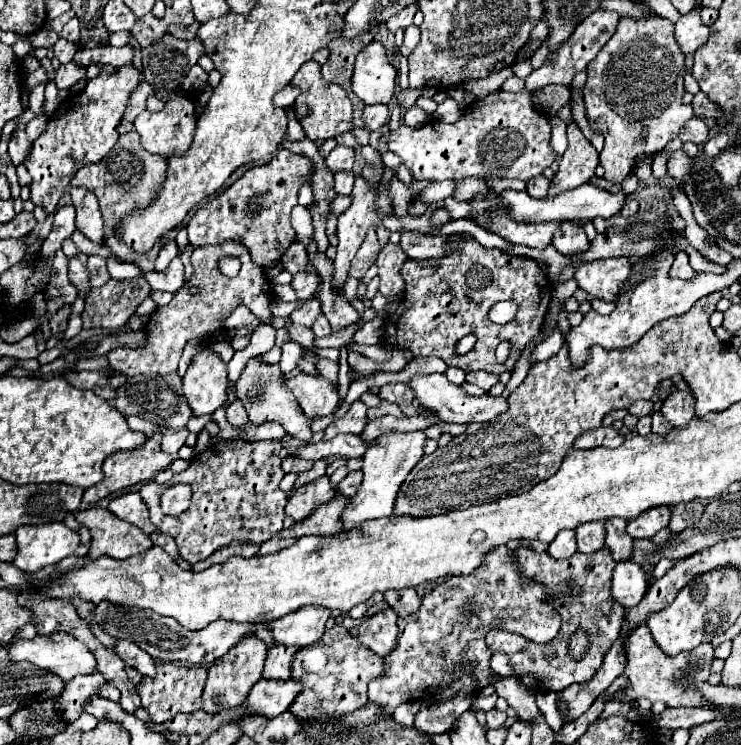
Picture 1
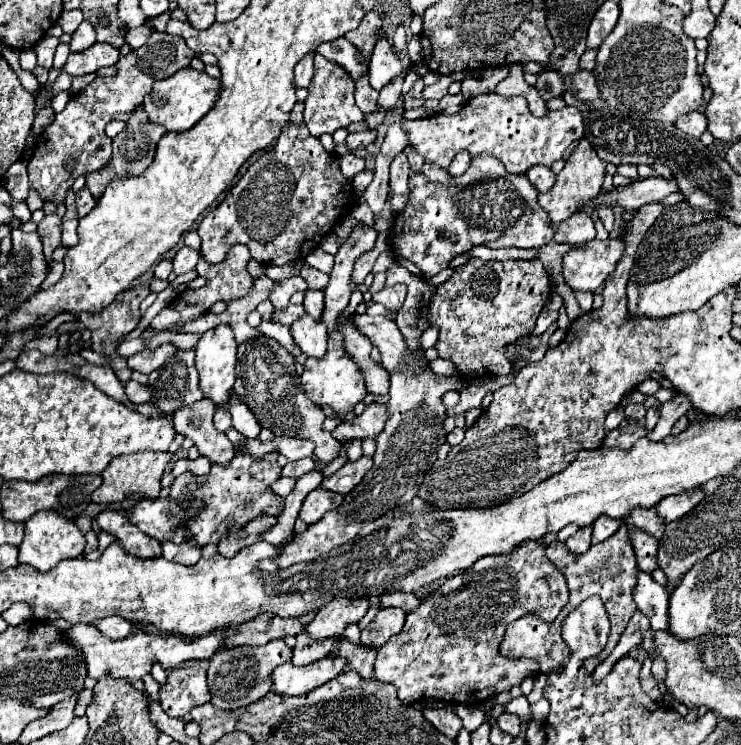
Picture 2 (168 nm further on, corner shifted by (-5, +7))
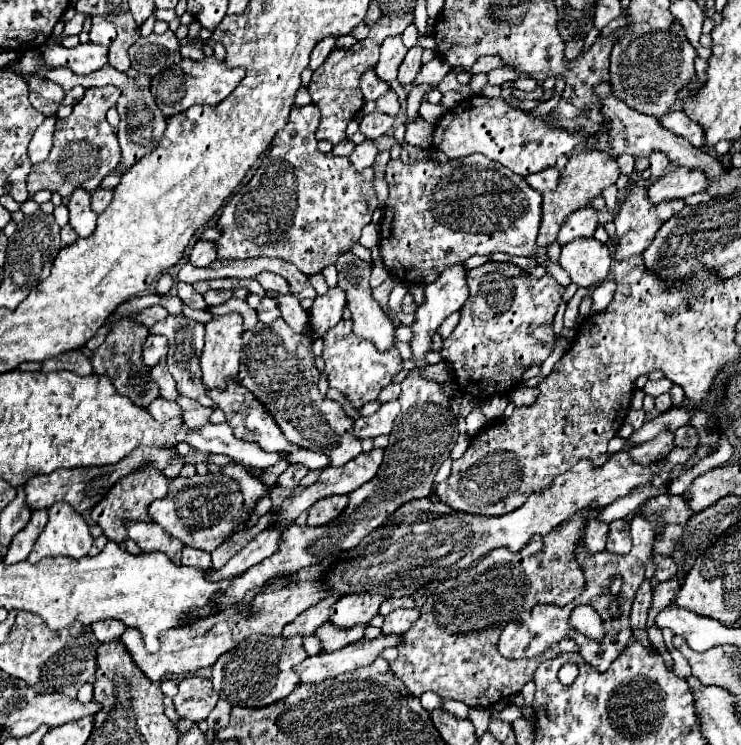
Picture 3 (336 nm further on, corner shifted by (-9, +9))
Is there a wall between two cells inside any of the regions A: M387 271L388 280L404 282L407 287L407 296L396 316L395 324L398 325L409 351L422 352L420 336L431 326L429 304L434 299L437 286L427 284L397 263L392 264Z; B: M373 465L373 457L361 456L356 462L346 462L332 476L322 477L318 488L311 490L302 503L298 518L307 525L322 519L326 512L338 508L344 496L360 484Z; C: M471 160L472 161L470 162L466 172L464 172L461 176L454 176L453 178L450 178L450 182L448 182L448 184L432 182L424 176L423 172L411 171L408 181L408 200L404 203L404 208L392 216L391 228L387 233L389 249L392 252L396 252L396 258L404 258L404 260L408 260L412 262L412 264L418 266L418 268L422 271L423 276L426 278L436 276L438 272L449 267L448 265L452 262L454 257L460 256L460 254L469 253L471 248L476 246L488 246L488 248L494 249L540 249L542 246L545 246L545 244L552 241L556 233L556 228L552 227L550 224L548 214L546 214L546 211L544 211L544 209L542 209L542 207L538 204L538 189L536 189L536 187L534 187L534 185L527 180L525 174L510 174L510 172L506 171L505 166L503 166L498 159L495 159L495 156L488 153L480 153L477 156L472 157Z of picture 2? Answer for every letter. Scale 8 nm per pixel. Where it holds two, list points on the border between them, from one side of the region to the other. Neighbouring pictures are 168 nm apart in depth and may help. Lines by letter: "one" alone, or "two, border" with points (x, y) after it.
A: one
B: two, border (318, 487), (331, 491), (344, 495)
C: one

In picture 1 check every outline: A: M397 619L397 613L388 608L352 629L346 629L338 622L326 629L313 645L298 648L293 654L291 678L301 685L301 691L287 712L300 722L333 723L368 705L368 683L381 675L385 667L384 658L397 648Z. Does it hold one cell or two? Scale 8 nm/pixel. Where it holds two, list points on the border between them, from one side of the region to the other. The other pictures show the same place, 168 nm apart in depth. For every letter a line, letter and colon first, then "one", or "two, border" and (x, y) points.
A: two, border (350, 629), (363, 645), (384, 657)

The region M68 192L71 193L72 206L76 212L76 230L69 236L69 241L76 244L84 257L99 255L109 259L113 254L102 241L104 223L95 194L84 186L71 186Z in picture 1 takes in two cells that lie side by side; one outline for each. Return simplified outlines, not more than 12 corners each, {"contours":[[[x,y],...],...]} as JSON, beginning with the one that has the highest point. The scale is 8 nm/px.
{"contours":[[[84,186],[68,192],[76,228],[100,243],[104,223],[95,194]],[[76,228],[69,236],[81,255],[99,255],[109,259],[113,254],[103,241],[90,241]]]}

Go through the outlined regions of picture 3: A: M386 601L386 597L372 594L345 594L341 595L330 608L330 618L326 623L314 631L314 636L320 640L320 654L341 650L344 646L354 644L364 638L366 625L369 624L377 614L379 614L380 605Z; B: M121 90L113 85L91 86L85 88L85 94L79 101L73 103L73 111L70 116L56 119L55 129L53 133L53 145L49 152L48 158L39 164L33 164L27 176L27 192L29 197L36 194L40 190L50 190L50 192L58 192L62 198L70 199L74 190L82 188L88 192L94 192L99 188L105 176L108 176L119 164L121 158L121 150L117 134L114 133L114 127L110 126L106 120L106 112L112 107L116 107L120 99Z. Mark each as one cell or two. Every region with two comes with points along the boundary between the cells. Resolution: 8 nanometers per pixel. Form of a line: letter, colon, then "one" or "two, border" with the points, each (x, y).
A: two, border (327, 621), (341, 629), (358, 624), (365, 625)
B: one

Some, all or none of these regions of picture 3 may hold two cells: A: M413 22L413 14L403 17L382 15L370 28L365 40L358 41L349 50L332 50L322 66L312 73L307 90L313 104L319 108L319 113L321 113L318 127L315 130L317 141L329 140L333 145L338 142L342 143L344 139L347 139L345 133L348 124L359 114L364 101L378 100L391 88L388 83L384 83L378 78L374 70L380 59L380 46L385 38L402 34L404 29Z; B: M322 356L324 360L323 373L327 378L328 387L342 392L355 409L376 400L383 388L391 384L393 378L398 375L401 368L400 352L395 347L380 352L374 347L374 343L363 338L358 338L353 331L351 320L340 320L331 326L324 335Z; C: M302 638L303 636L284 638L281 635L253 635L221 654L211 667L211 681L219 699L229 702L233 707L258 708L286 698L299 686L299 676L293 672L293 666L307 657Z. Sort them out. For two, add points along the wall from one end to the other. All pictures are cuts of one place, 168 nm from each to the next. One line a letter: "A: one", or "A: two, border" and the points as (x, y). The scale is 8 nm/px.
A: two, border (373, 69), (366, 69), (358, 78), (358, 89), (365, 100)
B: one
C: one

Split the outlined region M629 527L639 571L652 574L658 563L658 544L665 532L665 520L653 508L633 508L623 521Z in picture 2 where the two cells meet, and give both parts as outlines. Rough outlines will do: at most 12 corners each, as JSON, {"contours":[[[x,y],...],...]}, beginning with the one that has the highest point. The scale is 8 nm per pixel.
{"contours":[[[655,507],[633,508],[623,523],[660,540],[665,520]],[[629,527],[639,571],[659,568],[659,540]]]}

